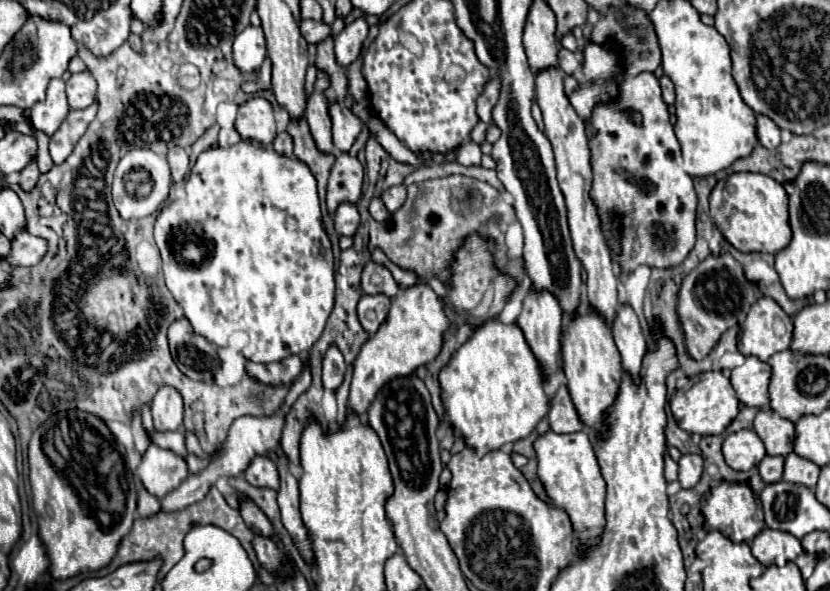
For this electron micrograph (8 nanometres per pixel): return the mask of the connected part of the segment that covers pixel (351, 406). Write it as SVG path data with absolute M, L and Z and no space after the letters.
M416 283L412 287L400 289L392 299L386 321L380 325L376 335L372 335L360 349L354 361L354 377L348 395L348 411L362 417L370 403L374 401L378 389L398 375L410 375L416 367L426 365L436 359L442 349L444 333L450 321L444 311L444 303L438 293L428 283Z

